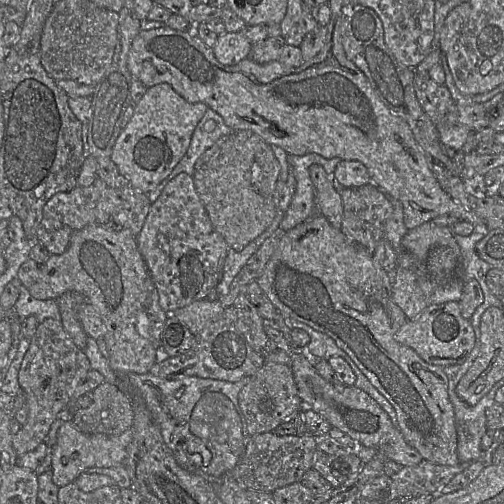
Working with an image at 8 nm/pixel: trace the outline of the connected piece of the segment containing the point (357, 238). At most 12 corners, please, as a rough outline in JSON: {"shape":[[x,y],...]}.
{"shape":[[371,182],[339,188],[342,233],[373,254],[393,212]]}

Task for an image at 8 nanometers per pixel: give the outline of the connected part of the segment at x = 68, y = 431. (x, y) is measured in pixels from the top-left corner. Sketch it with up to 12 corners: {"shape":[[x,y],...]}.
{"shape":[[73,420],[52,447],[53,482],[73,483],[91,467],[124,466],[132,427],[84,434]]}

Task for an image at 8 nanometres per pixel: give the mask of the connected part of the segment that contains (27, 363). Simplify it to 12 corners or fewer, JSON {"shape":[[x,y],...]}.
{"shape":[[61,320],[38,325],[18,374],[18,457],[45,442],[90,369]]}

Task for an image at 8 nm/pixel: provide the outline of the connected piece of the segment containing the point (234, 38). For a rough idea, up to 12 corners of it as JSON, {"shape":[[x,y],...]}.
{"shape":[[240,32],[219,35],[216,59],[234,66],[249,58],[253,44]]}

